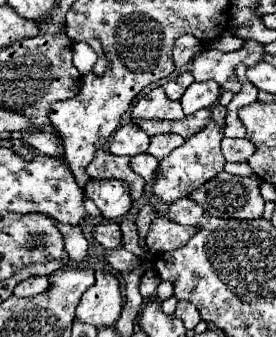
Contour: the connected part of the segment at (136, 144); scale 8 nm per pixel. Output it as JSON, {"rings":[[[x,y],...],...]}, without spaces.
{"rings":[[[124,124],[112,134],[110,152],[116,156],[136,156],[148,150],[150,136],[138,124]]]}

